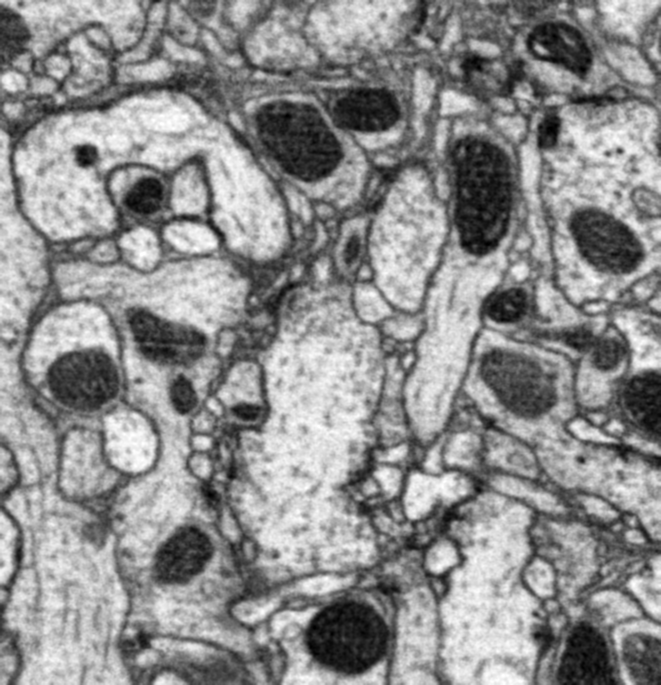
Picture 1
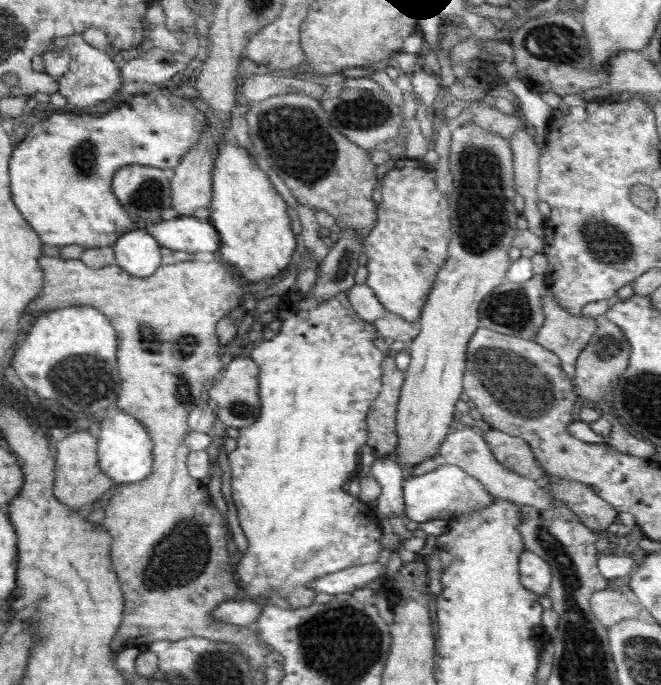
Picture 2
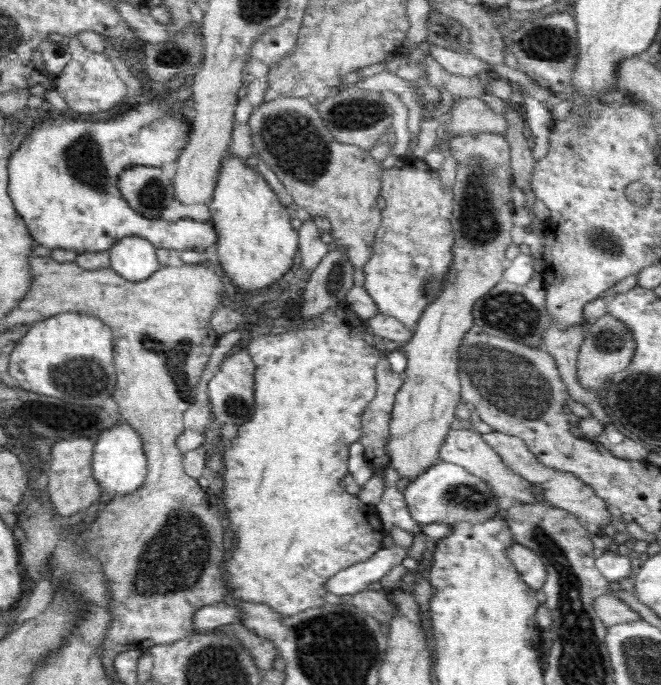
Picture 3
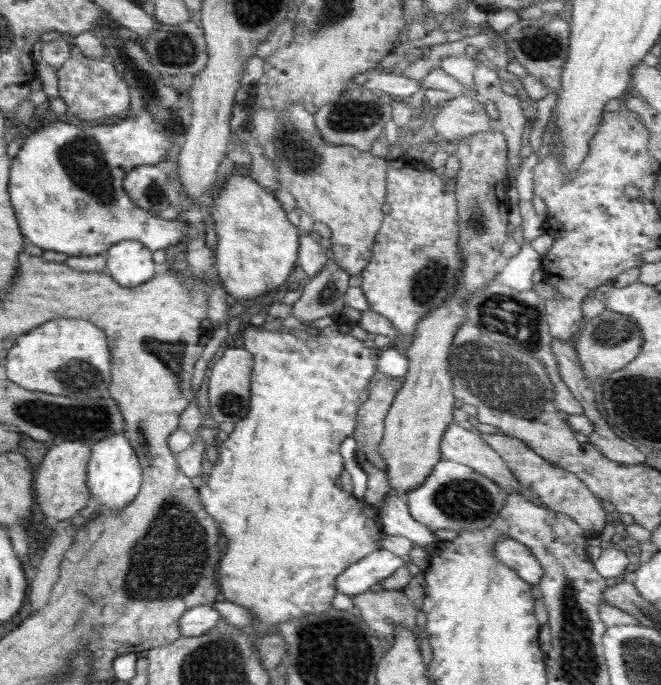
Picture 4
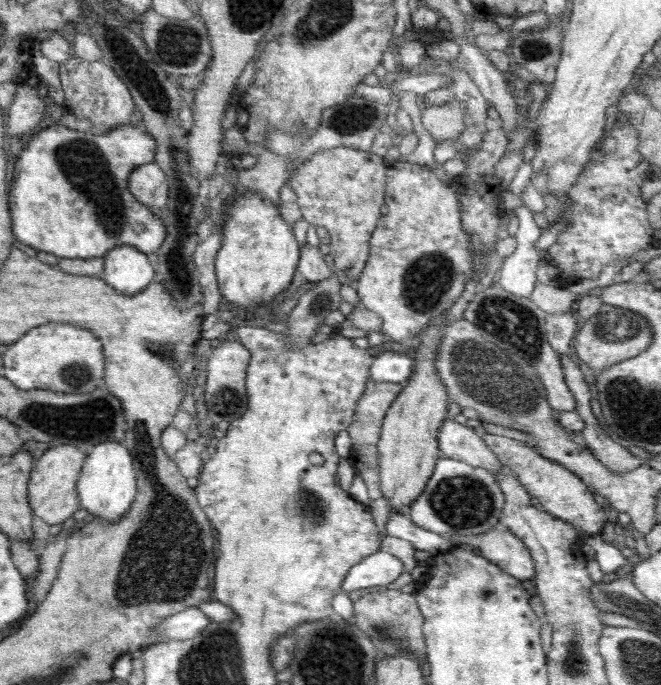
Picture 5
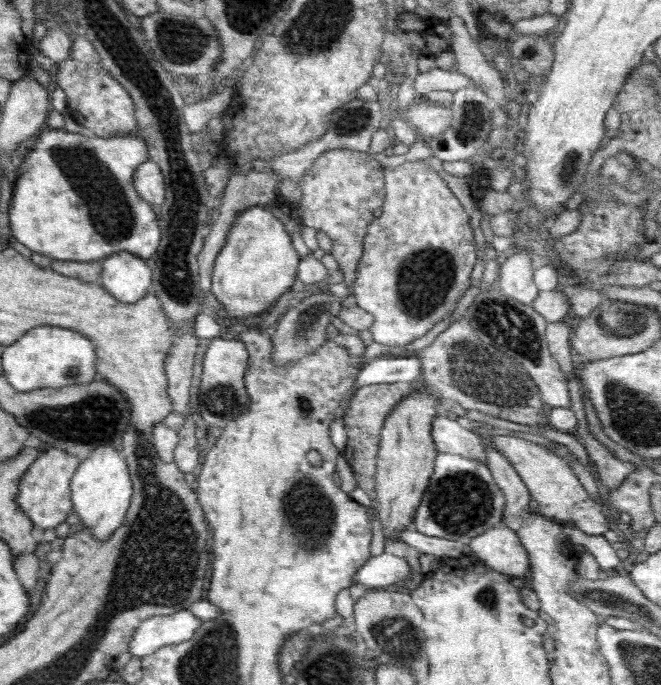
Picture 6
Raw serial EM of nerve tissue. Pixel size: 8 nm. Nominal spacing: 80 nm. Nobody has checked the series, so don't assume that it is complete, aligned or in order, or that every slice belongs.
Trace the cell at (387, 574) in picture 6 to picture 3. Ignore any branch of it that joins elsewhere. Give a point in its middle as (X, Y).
(357, 579)

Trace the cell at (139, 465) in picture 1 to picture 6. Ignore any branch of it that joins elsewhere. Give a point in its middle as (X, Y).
(102, 491)

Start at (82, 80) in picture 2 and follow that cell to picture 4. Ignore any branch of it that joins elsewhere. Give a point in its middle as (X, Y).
(90, 87)

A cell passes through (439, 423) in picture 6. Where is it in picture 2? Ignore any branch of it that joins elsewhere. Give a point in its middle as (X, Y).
(465, 449)

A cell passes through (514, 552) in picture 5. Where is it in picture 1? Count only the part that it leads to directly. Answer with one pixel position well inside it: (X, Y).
(540, 576)

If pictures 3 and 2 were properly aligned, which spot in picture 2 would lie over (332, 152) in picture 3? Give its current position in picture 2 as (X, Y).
(332, 152)

